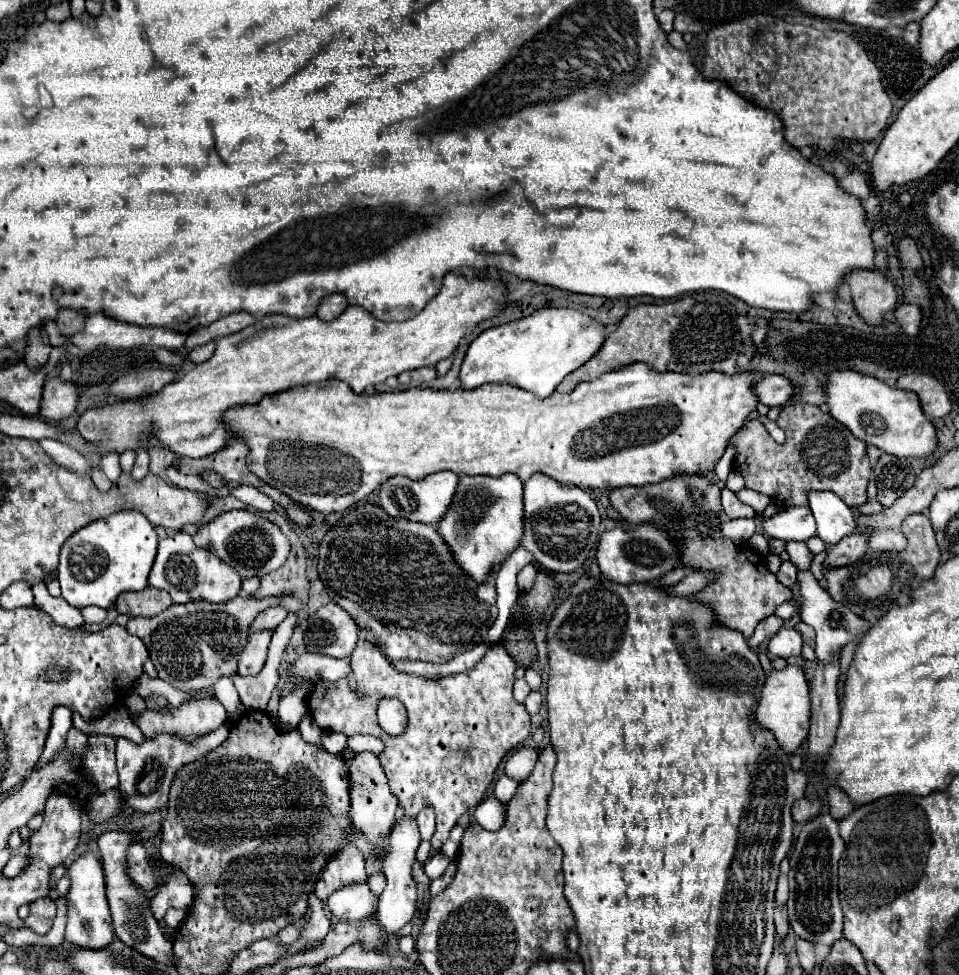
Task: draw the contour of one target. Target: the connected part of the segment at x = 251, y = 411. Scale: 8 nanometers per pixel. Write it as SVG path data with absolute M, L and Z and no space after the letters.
M634 362L634 364L630 364L630 366L624 366L624 368L618 368L618 370L610 370L610 372L602 374L602 376L598 376L596 380L580 382L572 392L554 392L554 394L548 396L548 398L538 398L538 396L534 396L532 392L526 392L526 390L522 390L522 388L514 388L514 386L510 386L510 384L484 384L484 386L474 388L474 390L454 390L454 392L450 392L450 390L432 390L432 388L408 388L408 390L404 390L404 392L356 394L346 382L340 382L340 380L326 380L326 382L322 382L322 384L292 388L290 392L280 392L280 394L274 394L274 396L264 396L258 404L252 404L252 406L250 406L250 404L244 404L244 406L238 406L238 408L230 408L230 412L226 412L226 416L222 416L222 422L226 424L226 430L228 430L236 440L242 440L242 442L250 448L250 454L246 456L246 464L248 464L248 468L250 468L258 478L262 478L266 484L270 484L272 488L276 488L276 490L280 490L282 494L290 496L296 504L306 506L306 508L310 508L310 510L316 510L316 512L346 512L350 506L354 506L356 502L362 502L362 500L368 498L374 490L378 490L378 488L382 486L382 480L386 480L386 478L390 478L390 476L406 476L406 478L410 478L410 480L422 480L424 476L434 474L434 472L440 472L440 470L452 470L452 472L456 472L456 474L468 474L468 476L478 476L478 474L484 474L484 476L502 476L502 474L506 474L506 472L512 472L512 474L516 474L522 482L526 482L534 472L542 472L542 474L546 474L546 476L558 480L560 484L574 484L574 486L578 486L578 488L592 488L592 490L596 490L596 488L598 488L598 490L606 490L606 488L610 490L610 488L620 488L620 486L658 484L658 482L668 480L668 478L674 478L674 476L706 476L708 472L714 472L714 466L718 464L718 460L722 458L722 454L724 454L724 450L726 450L726 446L728 446L728 440L742 428L742 424L748 420L750 412L754 412L756 406L758 406L758 396L756 396L756 390L754 390L752 380L754 380L754 374L752 374L752 372L736 372L734 376L726 376L724 372L704 372L702 376L690 376L690 374L676 374L676 372L658 372L658 370L650 368L650 366L646 366L644 362Z

